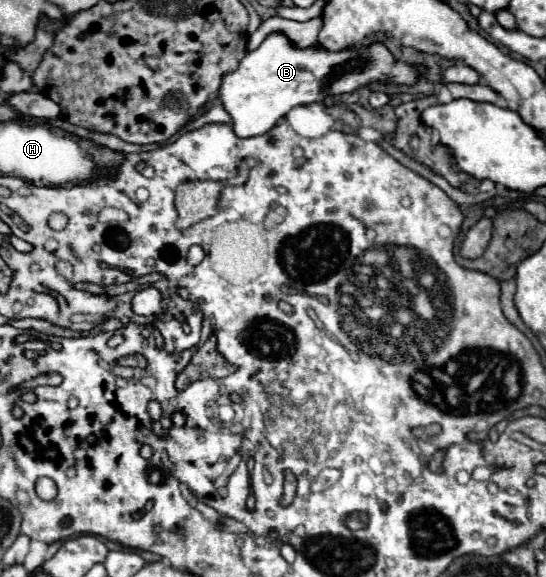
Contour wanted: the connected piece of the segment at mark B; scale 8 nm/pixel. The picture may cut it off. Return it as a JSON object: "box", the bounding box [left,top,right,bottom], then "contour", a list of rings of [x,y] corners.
{"box":[220,32,428,138],"contour":[[[272,32],[252,52],[246,52],[238,70],[226,74],[220,86],[220,100],[232,116],[232,128],[240,138],[250,138],[270,132],[280,118],[292,108],[314,102],[324,102],[328,96],[352,94],[372,82],[414,86],[428,68],[398,60],[384,42],[364,46],[348,46],[344,50],[328,50],[322,44],[298,48],[282,32]]]}

